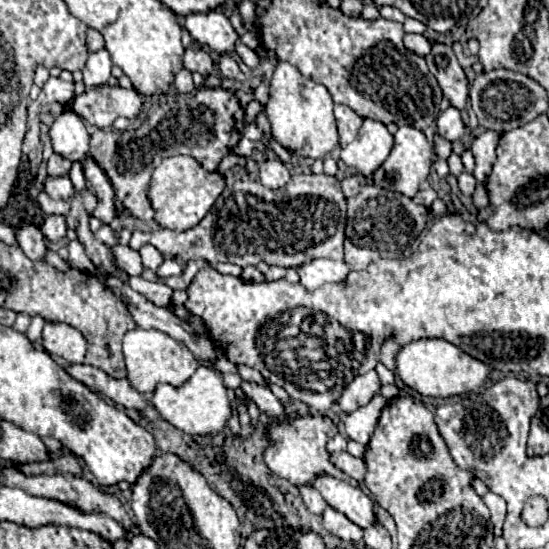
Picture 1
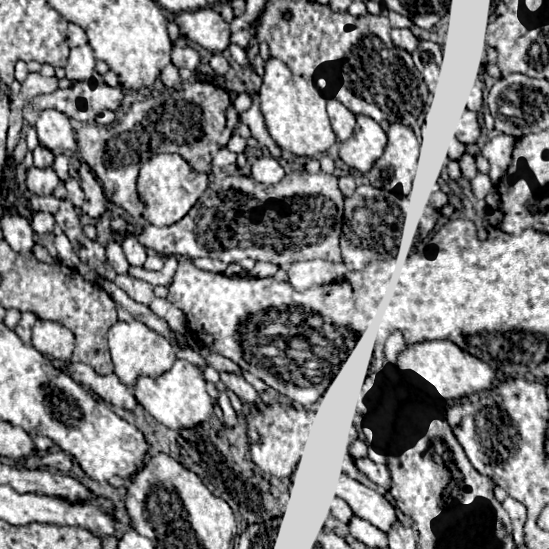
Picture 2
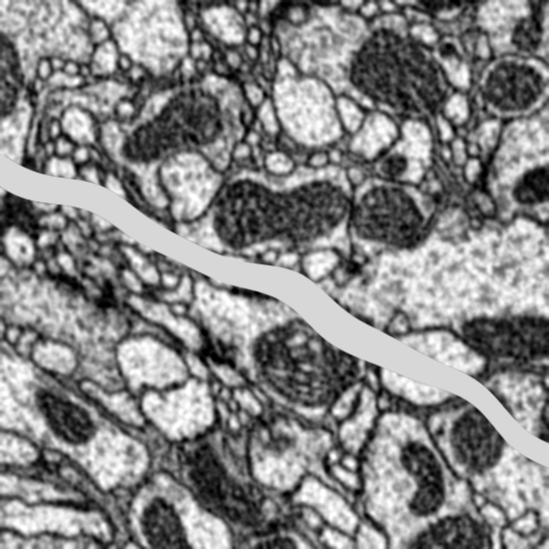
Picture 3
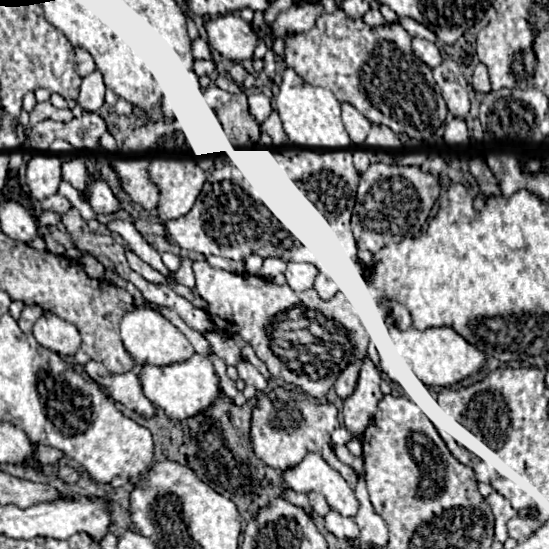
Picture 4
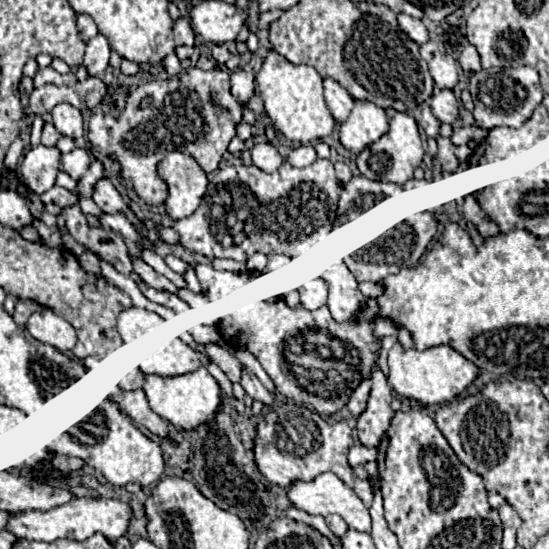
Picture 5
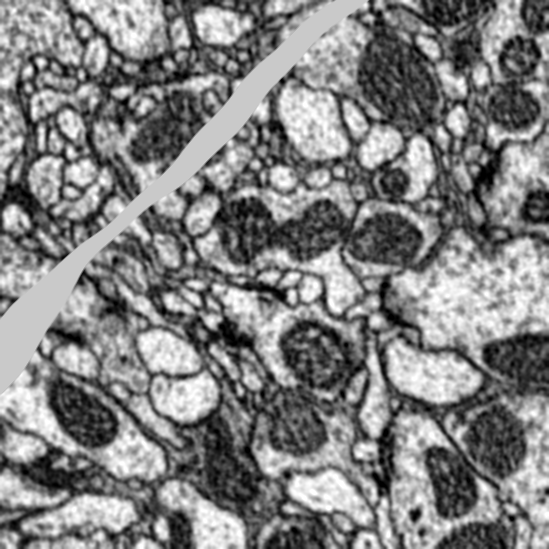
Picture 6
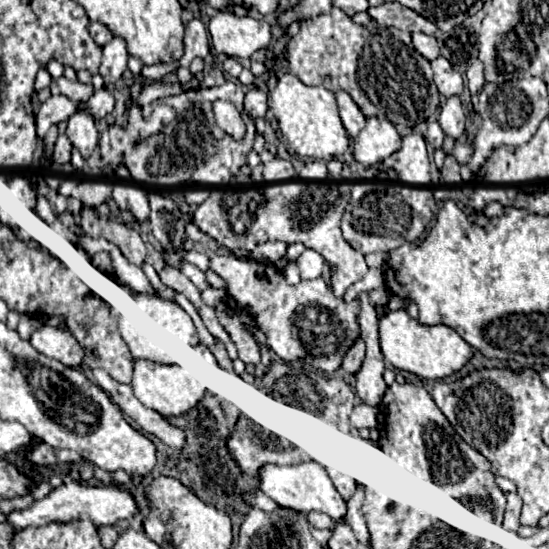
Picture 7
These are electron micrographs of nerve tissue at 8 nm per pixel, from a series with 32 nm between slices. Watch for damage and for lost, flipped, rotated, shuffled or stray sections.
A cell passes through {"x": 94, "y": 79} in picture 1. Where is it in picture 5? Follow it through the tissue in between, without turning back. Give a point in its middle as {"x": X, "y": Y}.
{"x": 98, "y": 52}

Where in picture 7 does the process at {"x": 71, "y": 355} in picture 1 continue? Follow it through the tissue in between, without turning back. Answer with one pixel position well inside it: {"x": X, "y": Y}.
{"x": 58, "y": 343}

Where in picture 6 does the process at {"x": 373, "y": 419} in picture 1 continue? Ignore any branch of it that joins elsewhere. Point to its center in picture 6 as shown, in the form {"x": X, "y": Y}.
{"x": 374, "y": 417}

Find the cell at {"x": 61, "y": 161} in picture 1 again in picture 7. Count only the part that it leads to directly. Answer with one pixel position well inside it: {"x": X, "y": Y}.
{"x": 63, "y": 149}

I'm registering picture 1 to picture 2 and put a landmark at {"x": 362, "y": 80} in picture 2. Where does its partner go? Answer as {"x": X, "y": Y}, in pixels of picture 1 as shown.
{"x": 372, "y": 83}

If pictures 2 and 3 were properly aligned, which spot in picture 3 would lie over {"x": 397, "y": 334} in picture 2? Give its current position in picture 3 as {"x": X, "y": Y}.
{"x": 399, "y": 321}

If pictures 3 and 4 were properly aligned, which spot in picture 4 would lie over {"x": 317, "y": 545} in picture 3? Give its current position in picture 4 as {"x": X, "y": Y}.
{"x": 320, "y": 529}

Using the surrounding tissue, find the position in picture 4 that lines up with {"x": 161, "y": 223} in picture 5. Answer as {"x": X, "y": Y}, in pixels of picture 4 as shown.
{"x": 158, "y": 223}

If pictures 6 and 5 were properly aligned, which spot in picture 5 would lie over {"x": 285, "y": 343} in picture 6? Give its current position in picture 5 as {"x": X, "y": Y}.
{"x": 288, "y": 350}

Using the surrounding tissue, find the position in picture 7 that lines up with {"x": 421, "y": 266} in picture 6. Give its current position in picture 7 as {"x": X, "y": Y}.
{"x": 416, "y": 241}

